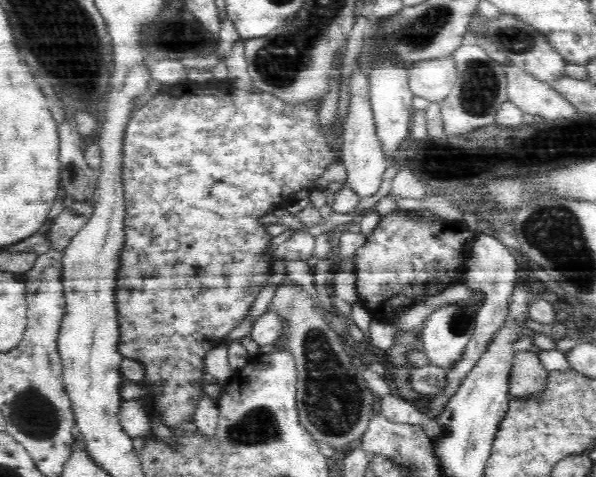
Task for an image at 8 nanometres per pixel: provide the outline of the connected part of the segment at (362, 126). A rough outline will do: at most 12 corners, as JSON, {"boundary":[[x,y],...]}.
{"boundary":[[368,75],[350,77],[346,186],[374,198],[388,162],[375,137]]}

